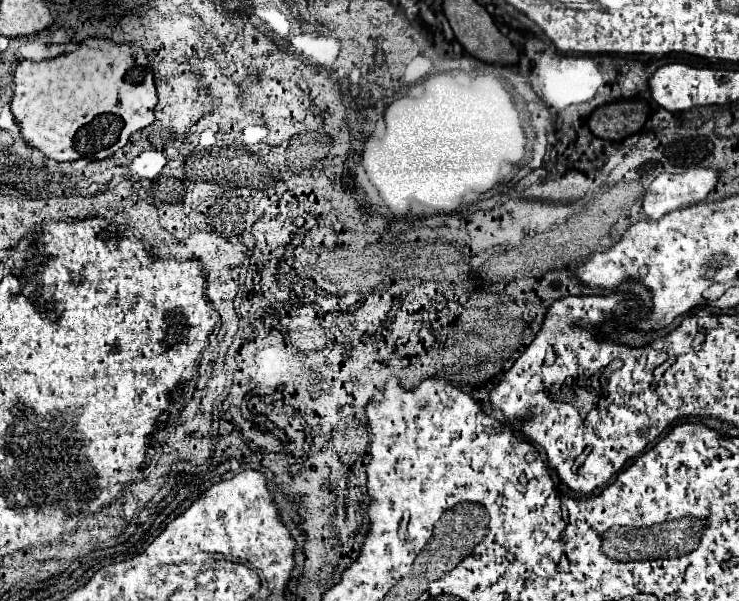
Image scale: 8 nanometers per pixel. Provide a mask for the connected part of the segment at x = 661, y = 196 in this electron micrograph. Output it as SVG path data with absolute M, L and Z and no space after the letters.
M713 167L689 169L679 175L661 173L643 193L641 213L649 219L661 219L669 211L705 201L717 185L721 173L721 169Z

